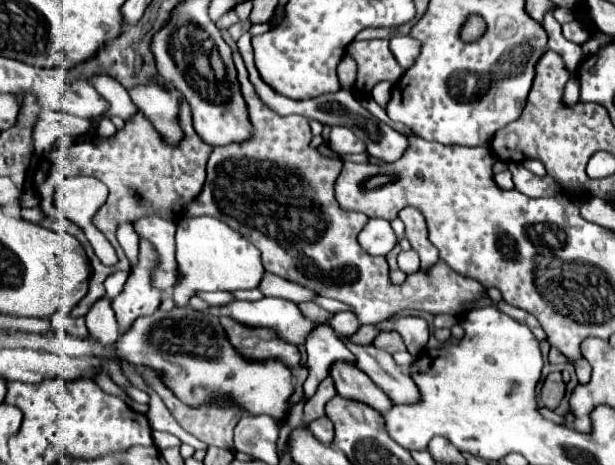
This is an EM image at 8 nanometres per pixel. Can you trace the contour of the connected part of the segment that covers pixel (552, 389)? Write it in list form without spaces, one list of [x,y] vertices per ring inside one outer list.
[[[551,373],[543,383],[541,401],[545,403],[547,409],[557,409],[557,405],[561,403],[563,397],[565,397],[565,381],[563,381],[561,373]]]

